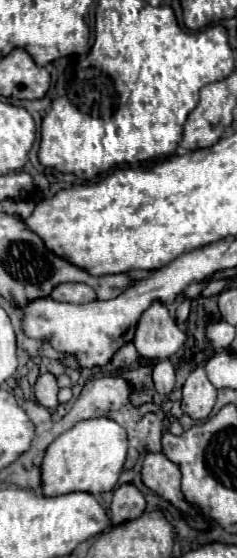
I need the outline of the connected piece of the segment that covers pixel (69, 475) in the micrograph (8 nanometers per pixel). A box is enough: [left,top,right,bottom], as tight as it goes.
[43,417,127,497]

